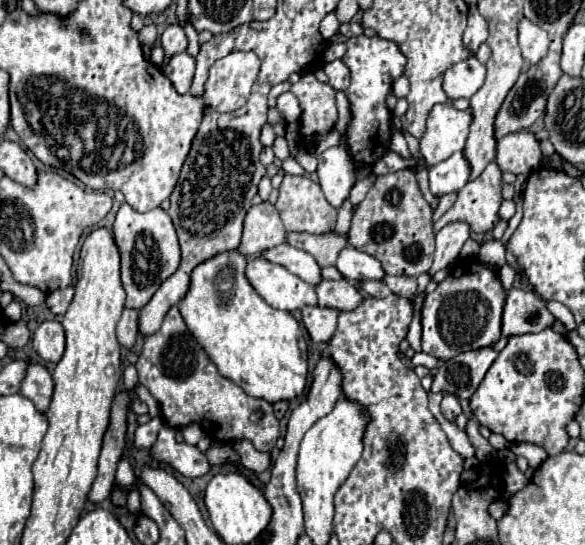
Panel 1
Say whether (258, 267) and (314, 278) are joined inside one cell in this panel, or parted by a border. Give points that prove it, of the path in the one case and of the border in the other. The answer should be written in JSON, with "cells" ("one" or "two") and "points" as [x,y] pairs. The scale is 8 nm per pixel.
{"cells":"two","points":[[262,255],[263,258],[275,264],[285,266],[289,272],[299,276],[307,284],[312,284],[316,287]]}

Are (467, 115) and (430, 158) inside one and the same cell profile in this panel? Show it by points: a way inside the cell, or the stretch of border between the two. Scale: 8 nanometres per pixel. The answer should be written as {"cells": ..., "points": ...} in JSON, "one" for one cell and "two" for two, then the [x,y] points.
{"cells":"one","points":[[429,150]]}

